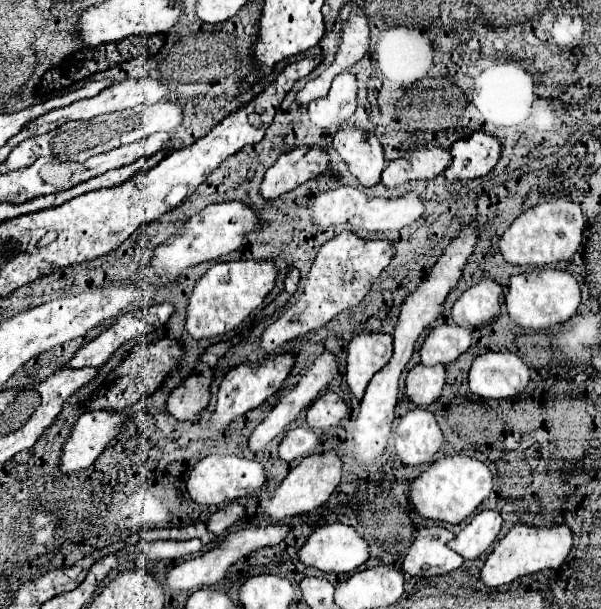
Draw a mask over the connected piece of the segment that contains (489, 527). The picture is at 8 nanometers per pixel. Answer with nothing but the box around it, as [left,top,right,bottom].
[450,511,502,559]

